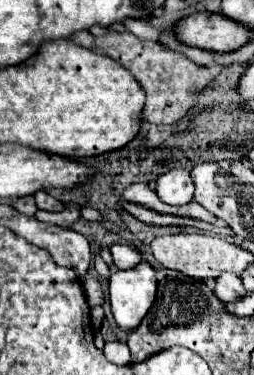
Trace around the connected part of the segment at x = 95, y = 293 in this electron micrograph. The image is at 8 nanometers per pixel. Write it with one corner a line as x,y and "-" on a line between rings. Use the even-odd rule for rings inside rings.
91,274
83,276
81,278
81,284
83,284
83,290
85,290
85,296
87,296
87,302
89,306
97,306
97,304
103,304
103,292
99,288
99,280

